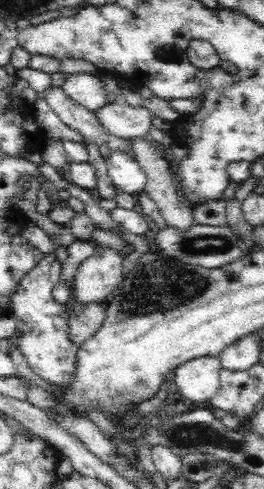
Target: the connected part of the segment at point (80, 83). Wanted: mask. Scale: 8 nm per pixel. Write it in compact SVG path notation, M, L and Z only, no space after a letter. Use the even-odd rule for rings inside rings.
M71 73L61 84L61 91L69 101L77 103L91 113L111 106L105 84L101 82L99 73Z

